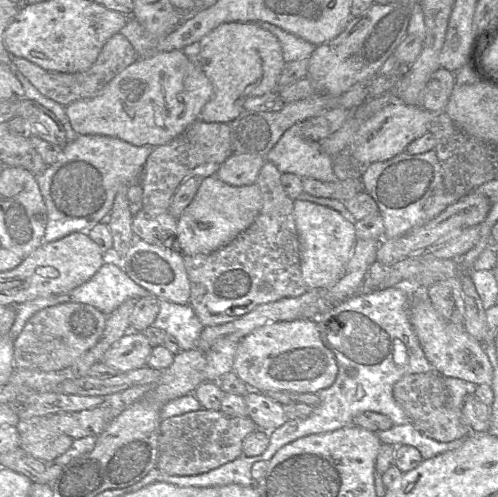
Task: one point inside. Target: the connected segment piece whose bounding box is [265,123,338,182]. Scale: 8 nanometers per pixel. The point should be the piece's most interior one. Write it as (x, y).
(294, 154)

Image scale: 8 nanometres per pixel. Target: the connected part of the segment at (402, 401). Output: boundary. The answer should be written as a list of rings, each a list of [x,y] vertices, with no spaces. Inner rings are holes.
[[[436,372],[405,375],[393,385],[392,394],[409,417],[410,423],[426,437],[439,442],[451,442],[471,433],[461,408],[452,404],[444,377]]]

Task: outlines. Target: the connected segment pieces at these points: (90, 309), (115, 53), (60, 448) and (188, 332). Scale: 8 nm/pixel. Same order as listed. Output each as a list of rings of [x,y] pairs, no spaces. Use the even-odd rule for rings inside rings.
[[[63,303],[38,311],[14,339],[14,367],[49,372],[71,366],[98,342],[106,319],[94,306],[83,303]]]
[[[120,32],[113,35],[105,43],[94,64],[83,72],[52,72],[42,69],[25,58],[12,56],[12,62],[18,70],[41,94],[64,107],[75,101],[97,96],[117,74],[137,60],[138,55],[133,46]]]
[[[35,416],[18,422],[20,448],[47,464],[64,454],[74,439],[59,431],[45,416]]]
[[[159,300],[159,312],[153,325],[173,336],[180,351],[196,348],[204,329],[189,303],[181,305],[167,300]]]

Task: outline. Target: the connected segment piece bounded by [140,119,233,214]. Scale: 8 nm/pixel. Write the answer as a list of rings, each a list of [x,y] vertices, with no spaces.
[[[198,119],[171,142],[156,147],[144,166],[141,208],[147,214],[168,211],[179,186],[188,178],[203,179],[216,175],[221,165],[233,154],[231,128],[227,123],[210,123]]]

